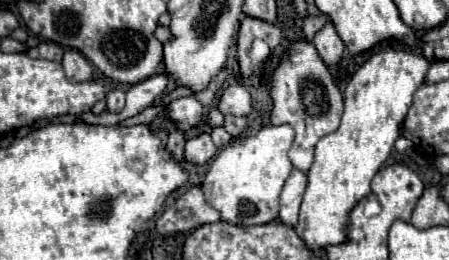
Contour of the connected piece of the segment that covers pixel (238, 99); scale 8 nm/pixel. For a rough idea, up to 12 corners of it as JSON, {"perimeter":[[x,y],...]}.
{"perimeter":[[228,85],[218,99],[222,115],[248,115],[250,93]]}

